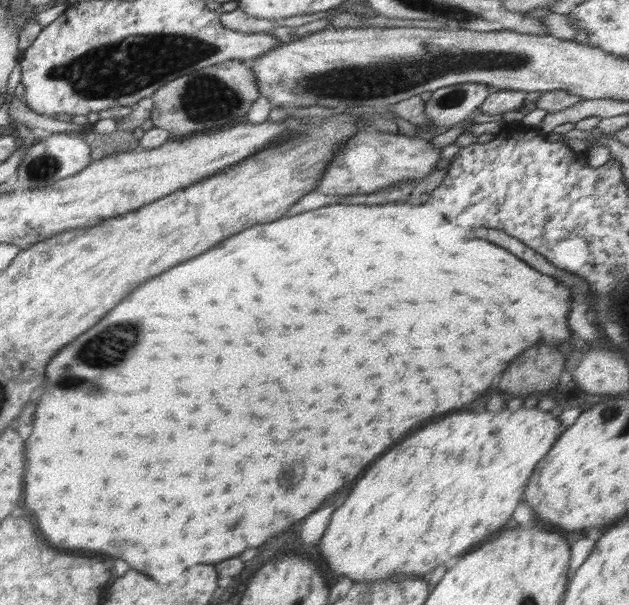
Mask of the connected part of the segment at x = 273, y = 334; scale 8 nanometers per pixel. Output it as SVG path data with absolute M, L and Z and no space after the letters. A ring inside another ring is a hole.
M428 203L326 205L292 218L248 228L142 284L94 328L90 328L86 336L80 336L70 348L58 352L54 364L49 363L46 380L50 382L46 382L42 387L44 390L37 393L44 396L36 406L34 430L26 440L26 444L30 444L25 480L26 506L36 514L38 526L44 530L42 534L58 548L100 550L116 558L126 558L130 548L138 542L138 546L144 548L144 556L146 552L152 556L150 566L158 568L158 576L162 574L164 580L182 574L194 564L216 564L238 556L248 548L258 548L268 538L286 532L294 522L312 514L326 502L326 498L354 482L370 462L380 458L390 446L398 444L422 424L464 408L480 398L492 380L532 344L544 342L556 346L566 342L570 337L569 300L571 290L566 285L530 268L509 250L470 236L466 228L458 228L458 224L450 224L446 216L438 216ZM70 376L74 378L72 384L68 382Z

